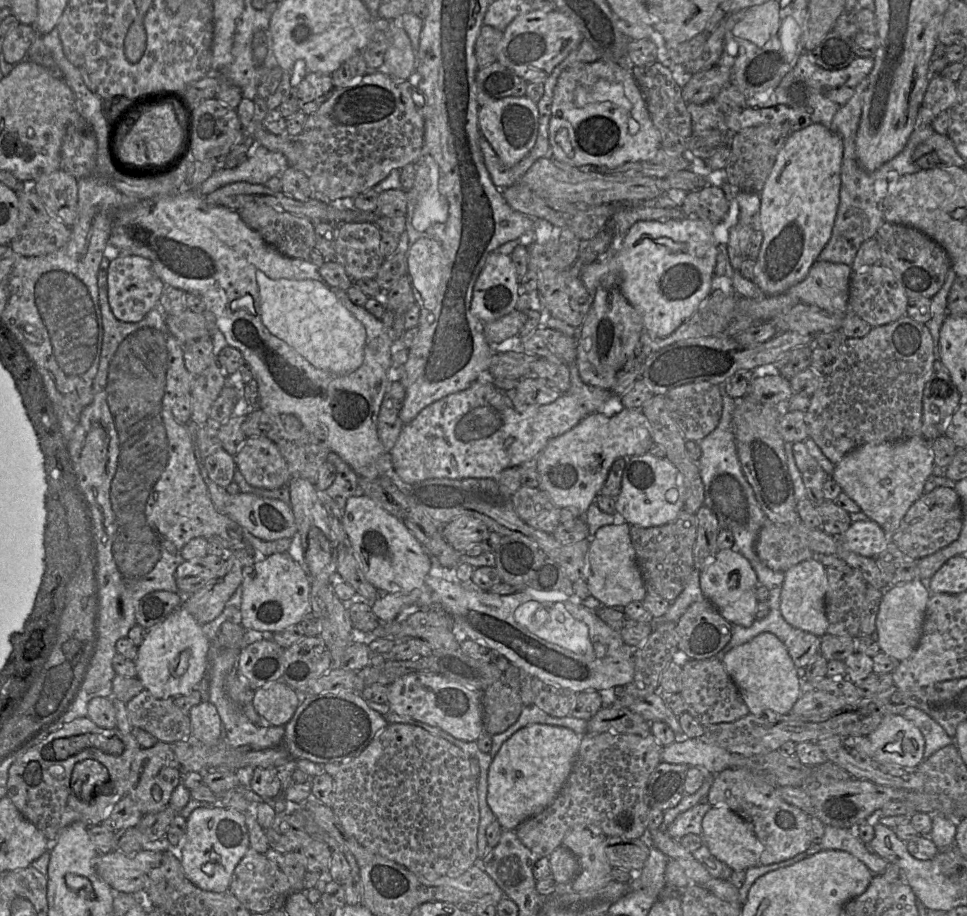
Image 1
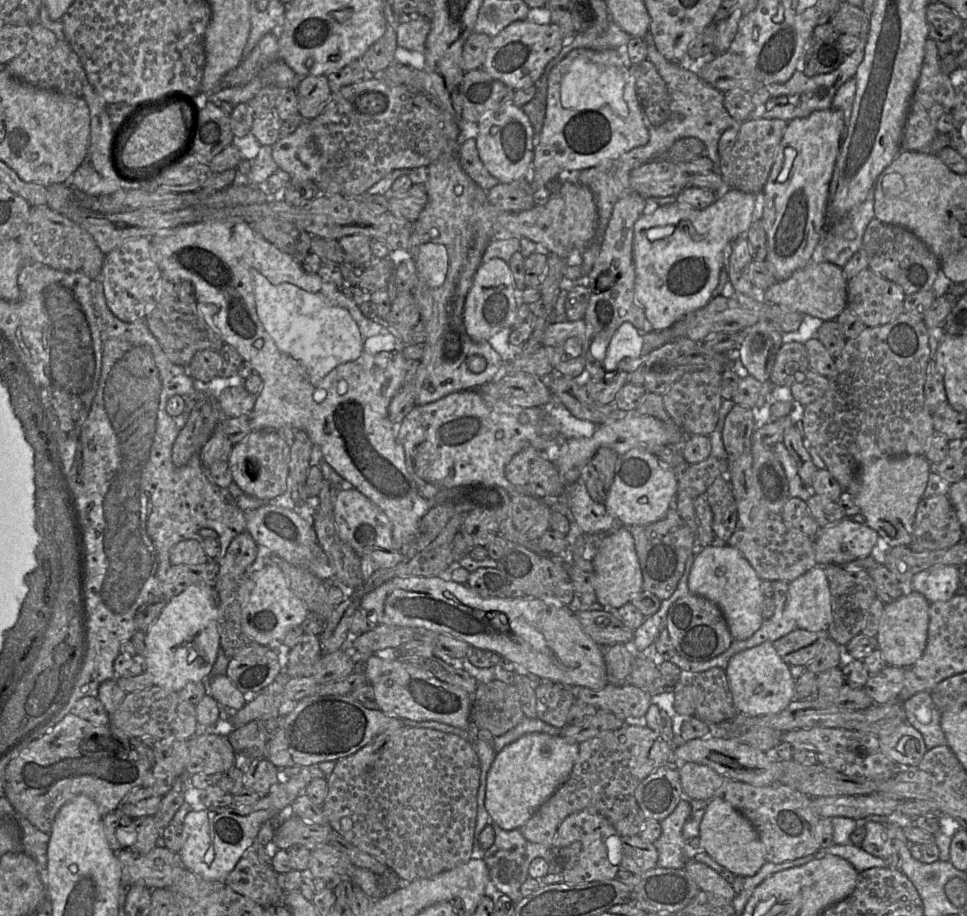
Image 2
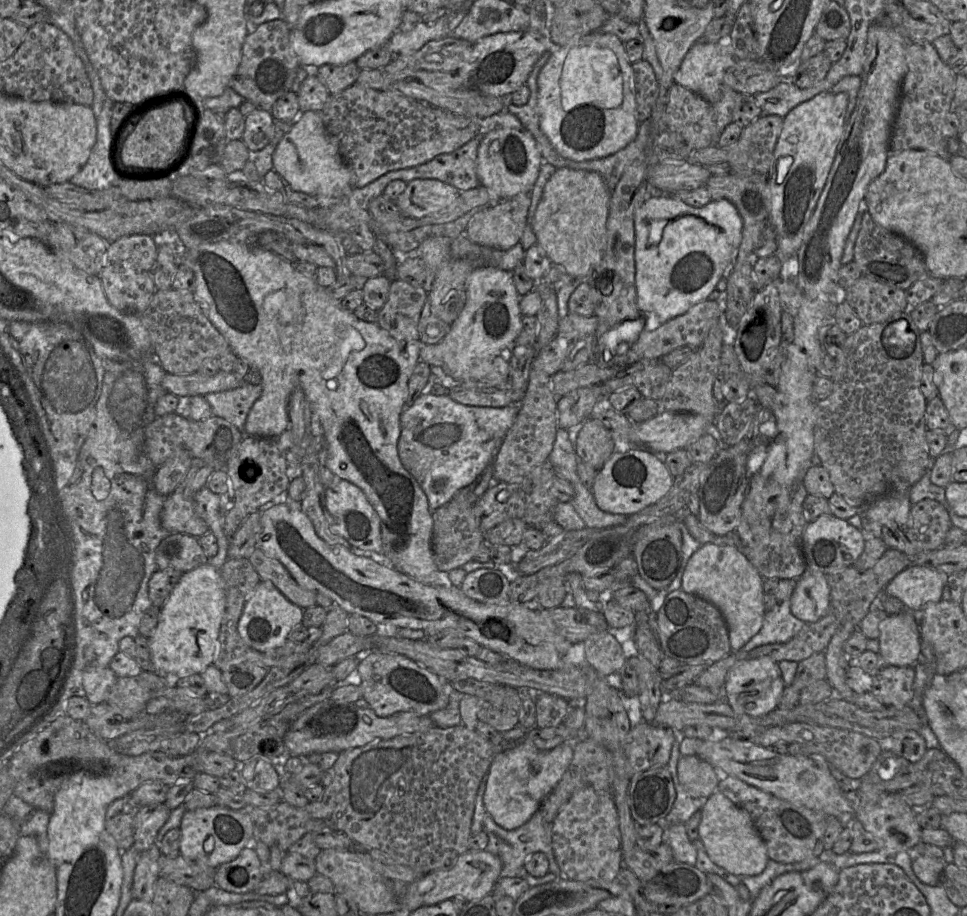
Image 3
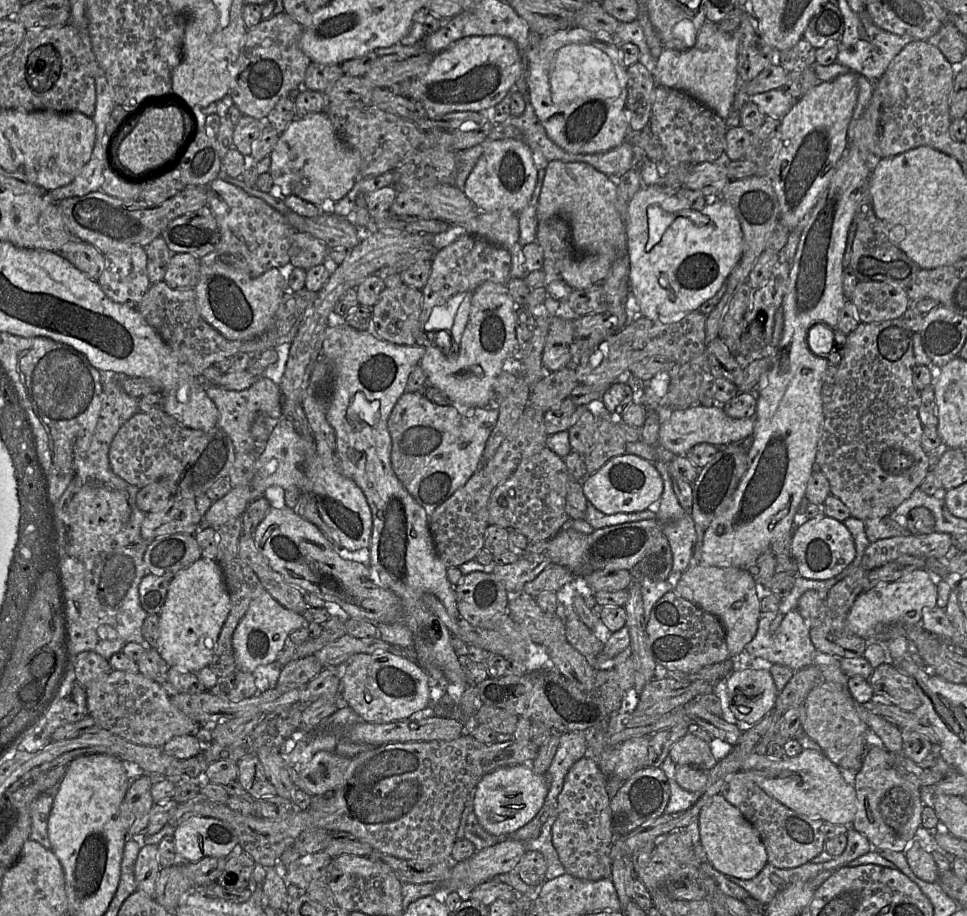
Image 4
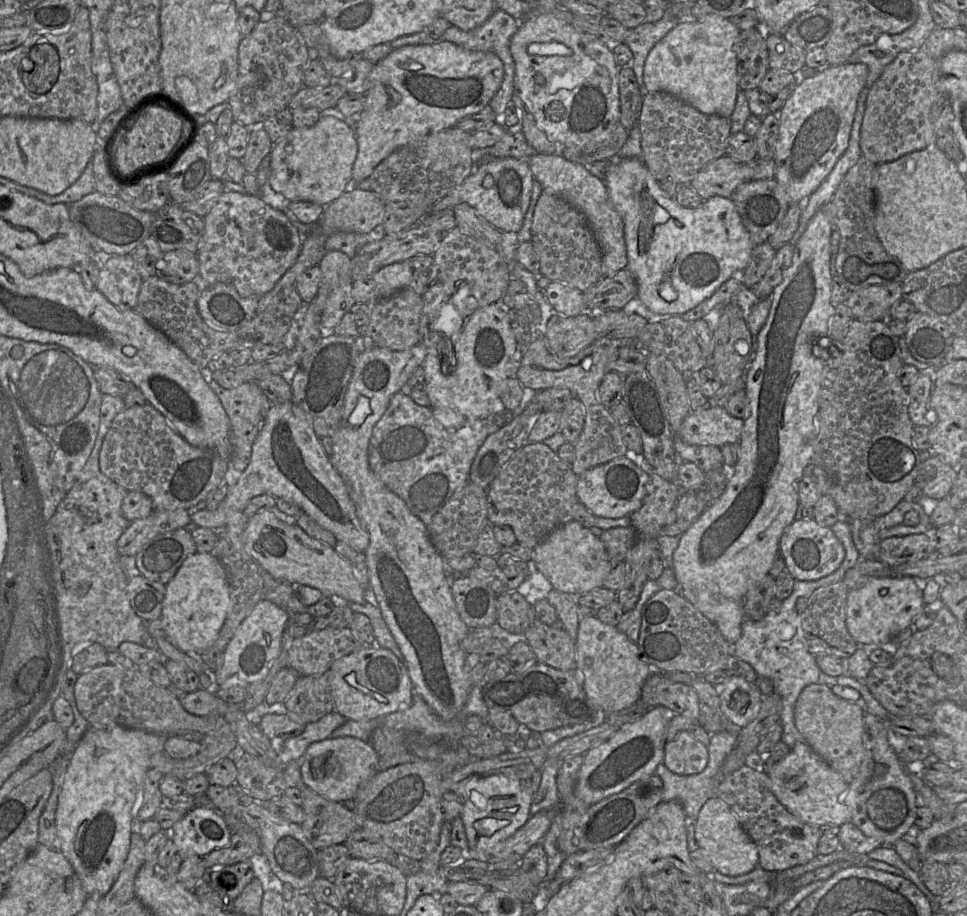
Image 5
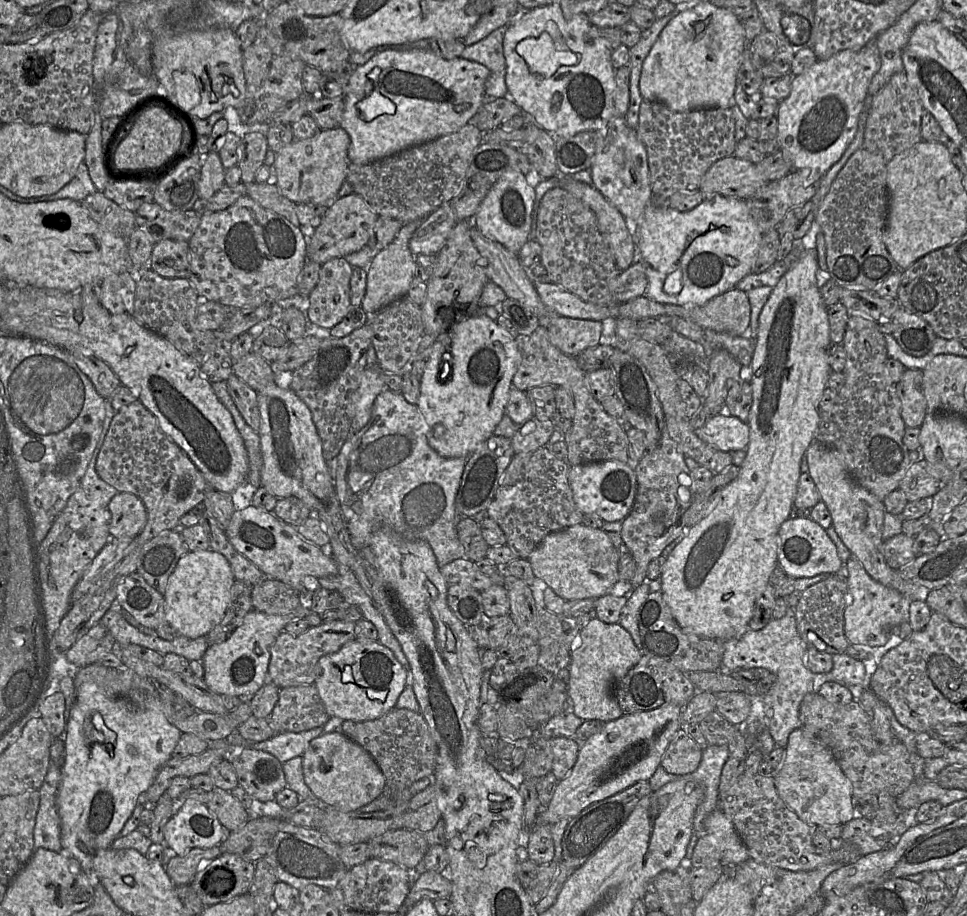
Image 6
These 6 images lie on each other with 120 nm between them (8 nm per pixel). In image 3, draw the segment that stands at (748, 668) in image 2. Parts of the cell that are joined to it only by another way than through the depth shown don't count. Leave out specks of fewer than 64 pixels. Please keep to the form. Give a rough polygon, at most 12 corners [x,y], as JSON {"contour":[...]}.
{"contour":[[763,656],[730,669],[723,699],[757,718],[778,708],[778,662]]}

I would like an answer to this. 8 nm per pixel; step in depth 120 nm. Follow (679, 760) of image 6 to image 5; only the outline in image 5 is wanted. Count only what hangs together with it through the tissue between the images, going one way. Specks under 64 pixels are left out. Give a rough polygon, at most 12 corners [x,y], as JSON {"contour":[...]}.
{"contour":[[686,730],[665,745],[665,766],[679,775],[702,772],[708,746]]}

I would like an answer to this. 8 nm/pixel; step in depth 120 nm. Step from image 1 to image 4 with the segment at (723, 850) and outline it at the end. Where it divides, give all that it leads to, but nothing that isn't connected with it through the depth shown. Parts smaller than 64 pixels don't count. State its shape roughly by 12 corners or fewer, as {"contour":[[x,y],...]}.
{"contour":[[720,793],[699,816],[700,844],[723,873],[767,864],[757,830]]}

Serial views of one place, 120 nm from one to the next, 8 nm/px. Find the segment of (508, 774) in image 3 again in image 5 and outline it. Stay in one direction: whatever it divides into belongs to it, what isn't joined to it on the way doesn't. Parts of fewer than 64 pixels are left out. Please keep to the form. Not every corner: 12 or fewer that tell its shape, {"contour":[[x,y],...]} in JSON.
{"contour":[[505,775],[473,777],[466,855],[490,856],[531,817],[534,795]]}

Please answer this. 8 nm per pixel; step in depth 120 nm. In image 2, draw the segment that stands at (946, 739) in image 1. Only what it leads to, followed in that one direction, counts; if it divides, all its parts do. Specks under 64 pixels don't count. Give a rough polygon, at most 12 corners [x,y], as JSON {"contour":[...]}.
{"contour":[[930,692],[903,706],[906,722],[922,734],[928,750],[946,745],[941,712]]}

